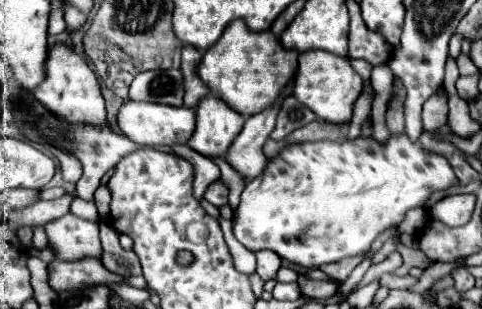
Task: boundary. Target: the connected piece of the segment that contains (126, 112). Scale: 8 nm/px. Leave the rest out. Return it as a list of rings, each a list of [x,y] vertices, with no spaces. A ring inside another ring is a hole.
[[[125,100],[123,106],[117,112],[117,124],[123,132],[133,142],[139,144],[187,144],[195,130],[195,110],[191,108],[175,108],[167,104],[155,104],[155,102],[135,102],[135,100]]]

